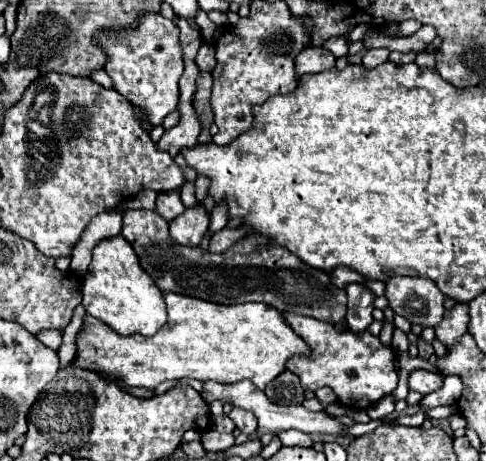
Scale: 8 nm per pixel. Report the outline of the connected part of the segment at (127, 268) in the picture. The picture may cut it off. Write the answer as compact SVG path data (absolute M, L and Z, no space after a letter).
M121 235L95 245L93 261L83 281L83 307L89 315L101 319L121 335L155 335L167 321L161 289L157 289L151 277L141 269L133 247Z

